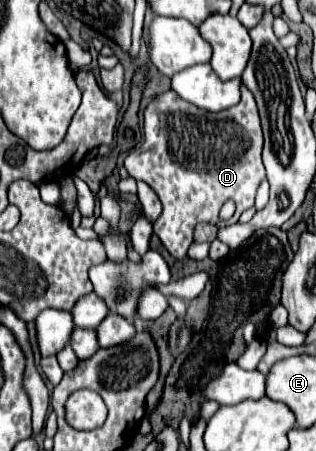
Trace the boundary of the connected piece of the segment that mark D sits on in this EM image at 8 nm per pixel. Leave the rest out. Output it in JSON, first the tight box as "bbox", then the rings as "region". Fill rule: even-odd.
{"bbox":[125,84,265,260],"region":[[[241,84],[239,104],[211,114],[177,98],[173,90],[167,90],[149,102],[143,116],[143,144],[129,152],[125,168],[135,180],[147,182],[157,192],[163,212],[153,222],[153,232],[173,258],[183,260],[187,248],[193,244],[193,226],[211,222],[223,228],[235,224],[241,212],[253,206],[257,186],[265,178],[261,162],[263,134],[255,98],[247,86]],[[229,198],[235,200],[237,210],[229,220],[221,222],[219,210]]]}

